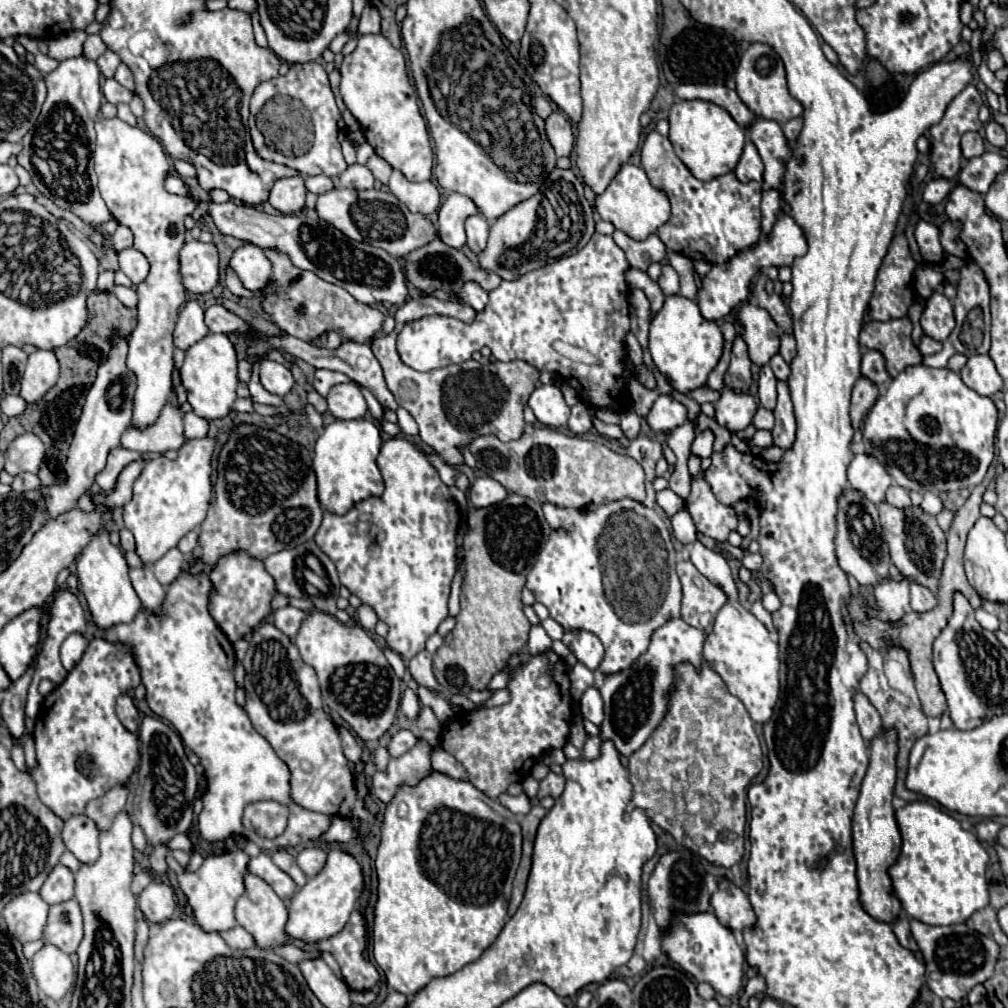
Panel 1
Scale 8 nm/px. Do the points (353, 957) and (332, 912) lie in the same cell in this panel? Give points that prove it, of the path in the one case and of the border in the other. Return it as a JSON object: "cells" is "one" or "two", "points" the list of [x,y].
{"cells":"two","points":[[311,947],[317,941],[329,939],[329,937],[340,933],[349,922],[351,913],[358,908]]}

